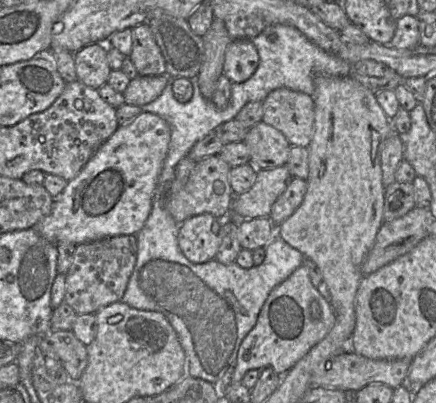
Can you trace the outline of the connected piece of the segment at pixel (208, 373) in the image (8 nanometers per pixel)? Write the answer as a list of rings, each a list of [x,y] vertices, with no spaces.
[[[174,177],[168,182],[165,192],[165,187],[160,186],[158,180],[150,215],[143,228],[136,234],[137,260],[121,301],[136,309],[162,313],[176,331],[184,350],[187,363],[186,374],[215,385],[231,364],[236,363],[240,344],[255,326],[269,293],[302,265],[304,255],[285,242],[279,234],[275,234],[264,247],[265,259],[258,266],[243,268],[235,262],[222,264],[216,258],[205,263],[192,263],[184,256],[178,245],[180,224],[165,208],[166,195],[173,181]]]

